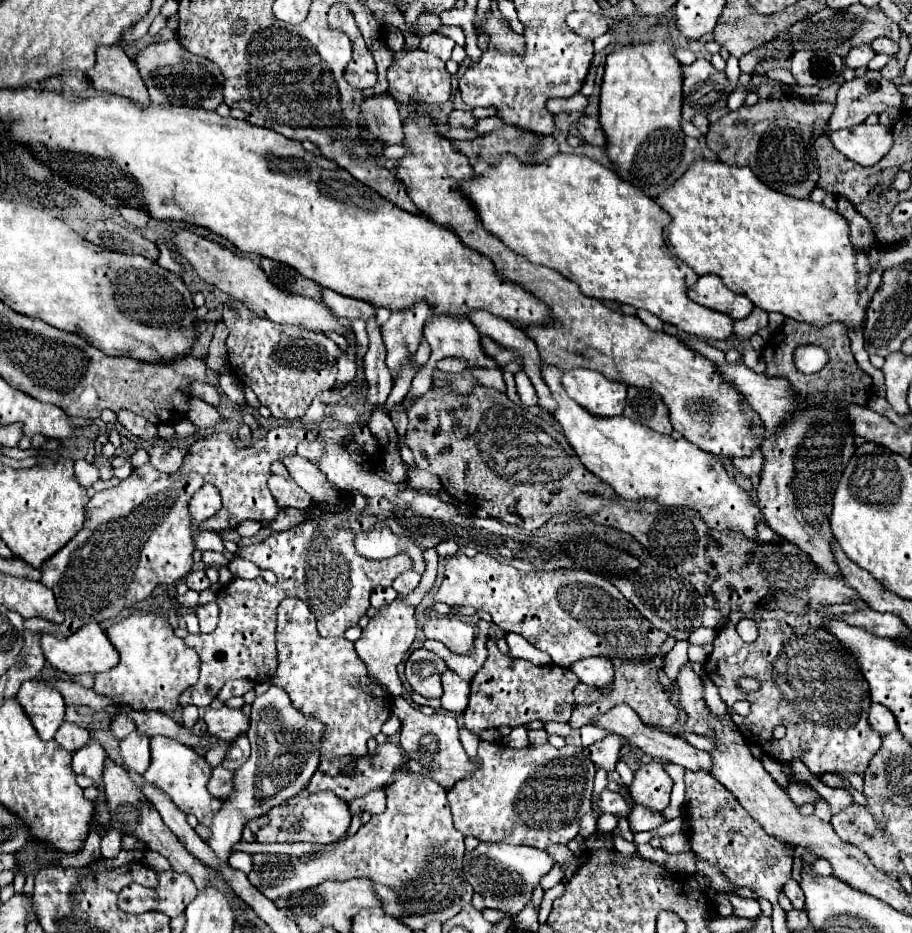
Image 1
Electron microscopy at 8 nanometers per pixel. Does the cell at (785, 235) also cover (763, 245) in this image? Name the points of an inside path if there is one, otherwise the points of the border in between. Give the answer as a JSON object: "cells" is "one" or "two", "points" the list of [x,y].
{"cells":"one","points":[[774,240]]}

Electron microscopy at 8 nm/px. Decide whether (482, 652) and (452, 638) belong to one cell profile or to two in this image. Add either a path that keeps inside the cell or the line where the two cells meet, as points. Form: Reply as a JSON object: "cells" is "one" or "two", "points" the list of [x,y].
{"cells":"two","points":[[424,638],[441,641],[452,653],[465,655],[473,649],[477,633]]}

